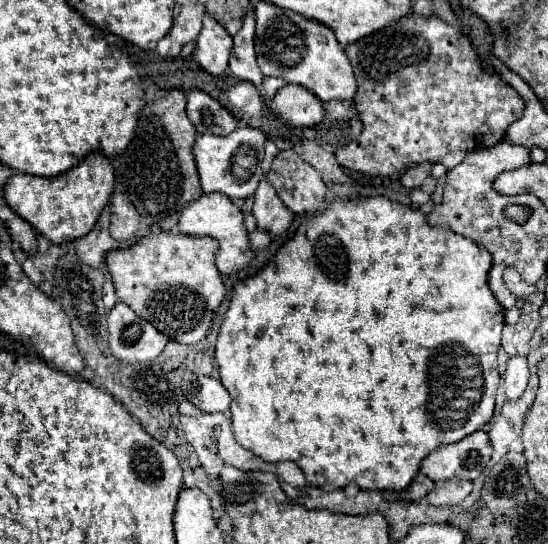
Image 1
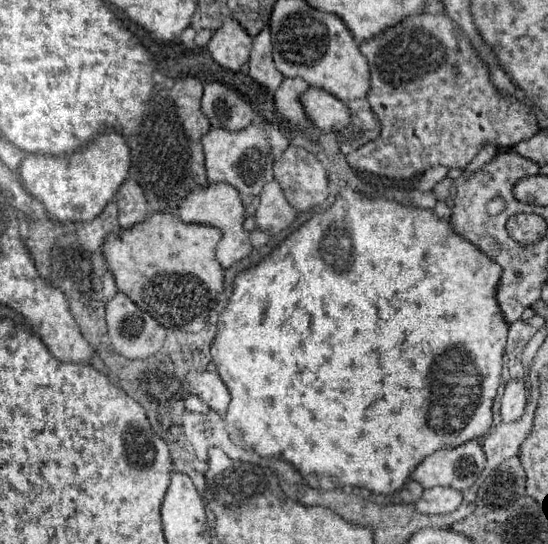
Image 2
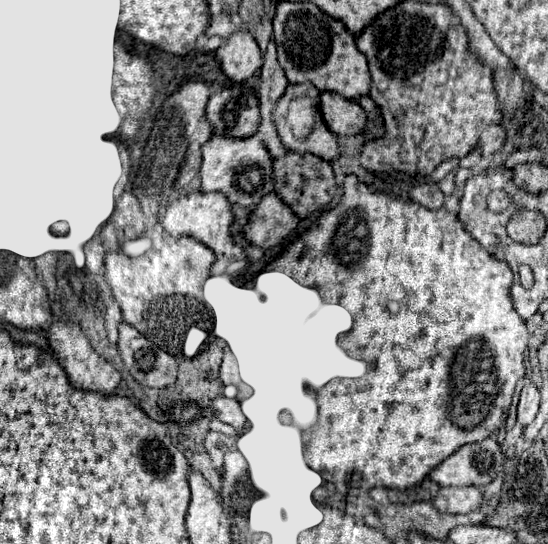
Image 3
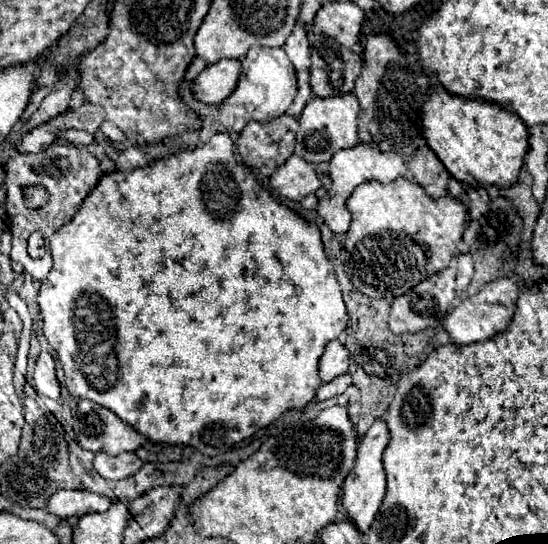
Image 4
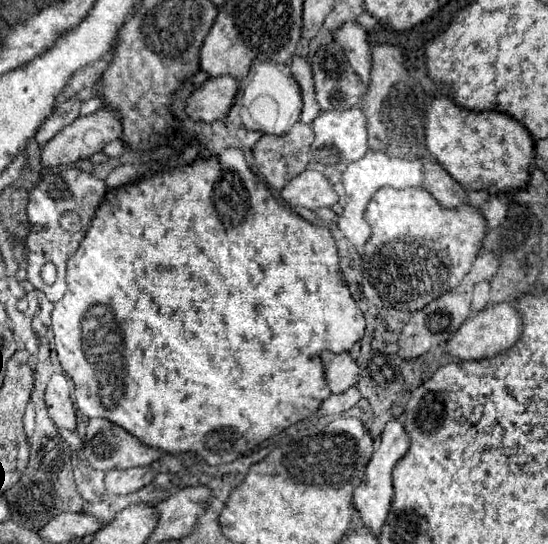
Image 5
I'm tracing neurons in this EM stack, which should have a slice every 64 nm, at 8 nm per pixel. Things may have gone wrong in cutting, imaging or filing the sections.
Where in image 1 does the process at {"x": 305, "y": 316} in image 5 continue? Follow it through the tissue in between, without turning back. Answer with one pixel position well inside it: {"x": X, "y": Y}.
{"x": 370, "y": 339}

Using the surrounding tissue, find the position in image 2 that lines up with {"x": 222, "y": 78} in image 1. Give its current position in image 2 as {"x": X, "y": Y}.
{"x": 240, "y": 72}

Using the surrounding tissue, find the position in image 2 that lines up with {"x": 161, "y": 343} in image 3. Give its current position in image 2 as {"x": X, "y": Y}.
{"x": 148, "y": 313}

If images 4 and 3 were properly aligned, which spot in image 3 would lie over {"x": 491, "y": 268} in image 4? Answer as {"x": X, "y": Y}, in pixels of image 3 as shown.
{"x": 82, "y": 324}

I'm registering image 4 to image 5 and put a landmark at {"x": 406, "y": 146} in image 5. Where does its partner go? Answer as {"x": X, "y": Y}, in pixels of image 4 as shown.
{"x": 399, "y": 132}

